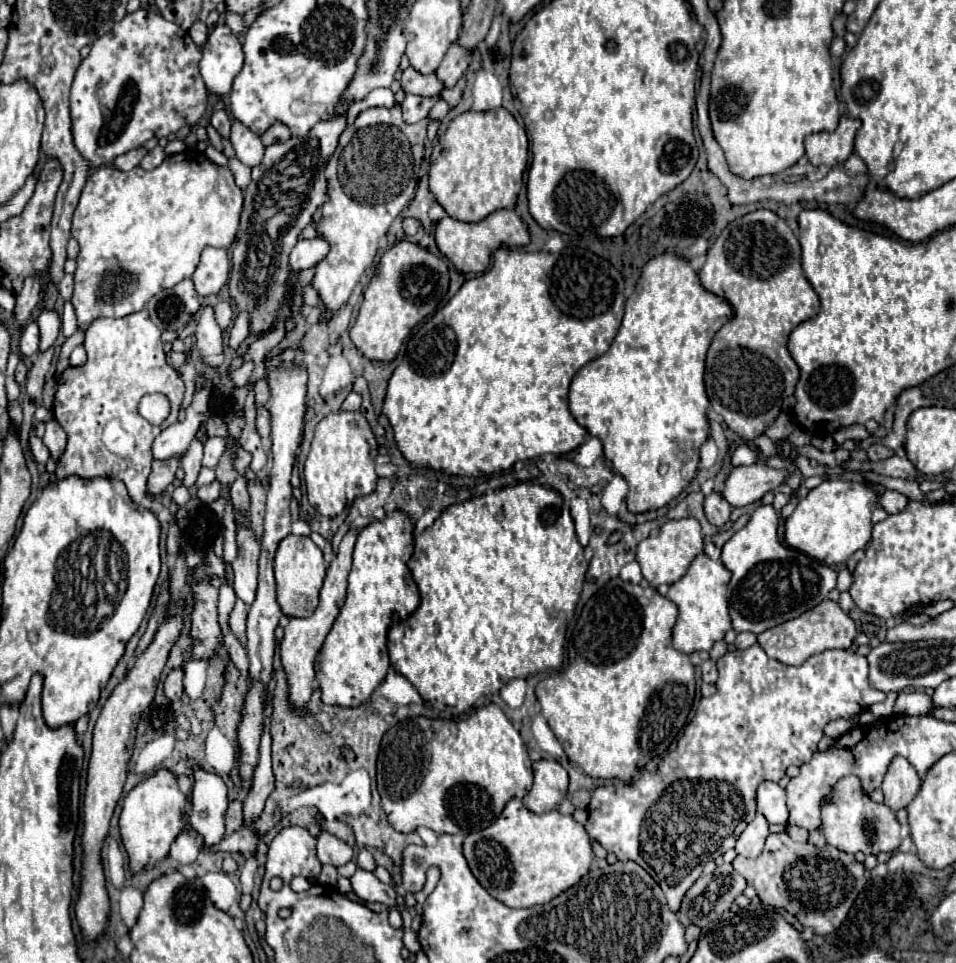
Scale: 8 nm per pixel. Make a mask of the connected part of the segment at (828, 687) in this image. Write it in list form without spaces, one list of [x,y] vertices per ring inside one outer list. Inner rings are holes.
[[[753,645],[753,647],[743,649],[743,651],[729,651],[729,653],[725,653],[717,661],[717,669],[719,669],[717,693],[699,701],[697,713],[691,719],[691,723],[685,727],[683,737],[677,743],[677,749],[671,751],[671,753],[667,753],[663,757],[663,761],[659,761],[657,771],[653,771],[653,773],[645,771],[639,779],[633,779],[629,783],[611,783],[611,785],[597,787],[593,791],[591,803],[587,807],[587,825],[585,825],[585,829],[587,829],[589,837],[593,841],[601,843],[607,849],[607,853],[615,853],[617,859],[621,859],[621,861],[629,861],[631,859],[631,861],[639,863],[659,883],[659,887],[663,889],[663,893],[667,897],[667,903],[669,903],[671,911],[677,911],[679,909],[679,903],[681,903],[683,895],[687,893],[687,889],[691,887],[691,883],[701,875],[703,865],[707,861],[713,861],[715,857],[723,855],[727,849],[733,849],[735,847],[737,837],[743,833],[743,829],[747,827],[747,823],[755,817],[755,791],[757,791],[757,785],[761,781],[765,781],[765,779],[779,781],[781,777],[785,777],[785,771],[787,771],[789,765],[809,763],[811,757],[813,757],[813,753],[817,751],[817,743],[823,739],[823,727],[829,721],[835,721],[835,719],[851,719],[851,717],[861,715],[863,711],[867,711],[871,705],[885,701],[885,693],[871,689],[869,683],[867,683],[867,659],[861,657],[861,655],[857,655],[857,653],[851,655],[851,653],[843,651],[843,649],[839,649],[839,651],[825,651],[825,653],[813,655],[803,665],[789,667],[789,665],[783,665],[783,663],[767,657],[767,653],[759,645]]]

